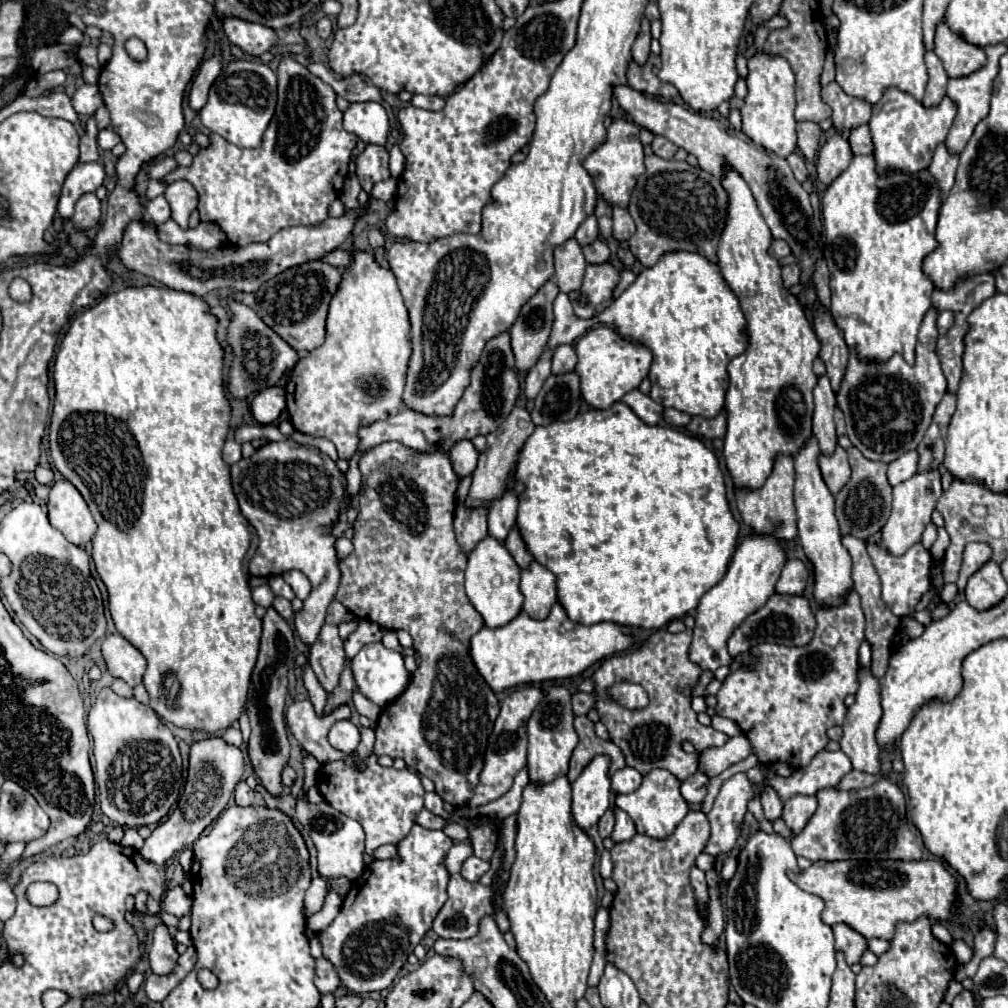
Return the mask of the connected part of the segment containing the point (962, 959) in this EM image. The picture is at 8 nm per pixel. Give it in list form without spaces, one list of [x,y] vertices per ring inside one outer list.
[[[954,940],[952,950],[954,950],[960,964],[968,964],[972,960],[972,956],[974,956],[974,948],[968,946],[964,940]]]

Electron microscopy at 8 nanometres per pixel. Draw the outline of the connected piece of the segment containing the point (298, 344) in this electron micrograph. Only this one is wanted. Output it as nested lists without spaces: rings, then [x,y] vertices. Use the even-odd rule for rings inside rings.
[[[318,260],[294,266],[264,282],[256,292],[256,314],[270,326],[282,340],[286,340],[296,352],[314,350],[326,336],[326,314],[332,296],[338,292],[342,274],[338,268]]]

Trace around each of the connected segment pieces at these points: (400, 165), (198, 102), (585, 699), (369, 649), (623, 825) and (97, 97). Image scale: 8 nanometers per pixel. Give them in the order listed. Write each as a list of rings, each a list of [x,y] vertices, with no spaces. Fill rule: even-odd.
[[[394,146],[394,148],[390,150],[390,174],[392,174],[394,178],[398,178],[398,176],[402,174],[402,170],[404,170],[404,158],[402,158],[400,148]]]
[[[214,54],[210,60],[206,60],[200,66],[200,70],[198,70],[198,74],[196,74],[194,82],[192,82],[188,104],[190,104],[190,108],[194,112],[200,112],[204,108],[206,98],[208,98],[208,90],[210,90],[214,78],[218,74],[220,74],[220,54]]]
[[[576,692],[572,696],[572,710],[576,716],[580,714],[588,714],[588,710],[594,708],[594,694],[584,694],[584,692]]]
[[[372,642],[372,644],[366,644],[354,658],[352,658],[352,674],[354,674],[354,680],[356,680],[356,686],[358,690],[370,700],[374,702],[376,706],[380,708],[386,708],[388,704],[392,704],[408,686],[410,682],[410,674],[408,670],[404,668],[404,658],[402,654],[394,652],[394,650],[388,650],[382,642]]]
[[[614,808],[614,816],[616,816],[616,824],[614,824],[612,840],[614,840],[614,842],[630,840],[630,838],[636,834],[636,826],[634,826],[632,818],[630,818],[624,810],[620,810],[620,808]]]
[[[82,84],[76,94],[72,96],[72,106],[78,114],[82,116],[92,116],[100,106],[102,106],[102,94],[98,90],[98,86],[90,86],[90,84]]]

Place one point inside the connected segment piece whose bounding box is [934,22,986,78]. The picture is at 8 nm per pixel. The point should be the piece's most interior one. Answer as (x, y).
(960, 59)

